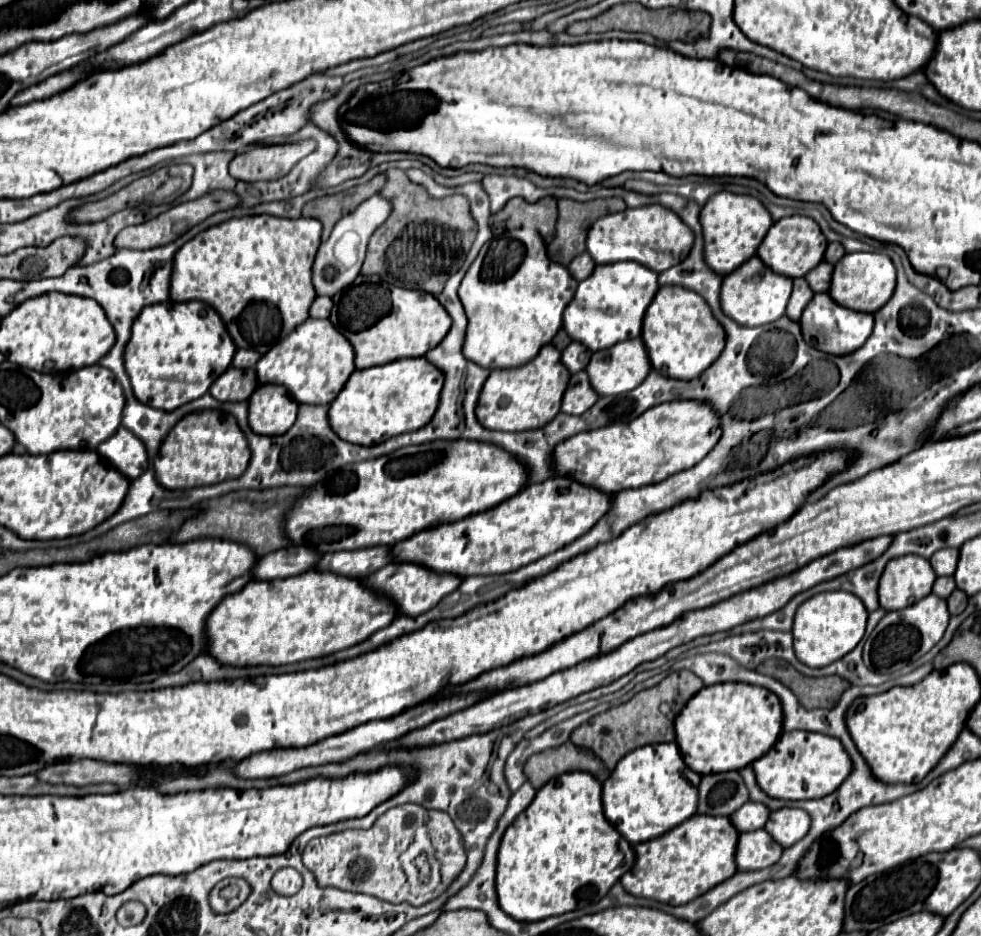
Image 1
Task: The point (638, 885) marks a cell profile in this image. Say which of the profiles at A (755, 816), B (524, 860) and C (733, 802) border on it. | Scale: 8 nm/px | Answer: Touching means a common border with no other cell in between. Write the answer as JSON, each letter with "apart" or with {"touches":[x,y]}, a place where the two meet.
{"A":{"touches":[734,825]},"B":{"touches":[632,865]},"C":{"touches":[714,815]}}

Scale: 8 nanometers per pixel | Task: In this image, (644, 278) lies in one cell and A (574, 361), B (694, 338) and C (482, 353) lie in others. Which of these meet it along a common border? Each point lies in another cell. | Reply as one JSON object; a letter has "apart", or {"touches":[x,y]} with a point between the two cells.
{"A":{"touches":[582,345]},"B":{"touches":[646,310]},"C":{"touches":[567,304]}}

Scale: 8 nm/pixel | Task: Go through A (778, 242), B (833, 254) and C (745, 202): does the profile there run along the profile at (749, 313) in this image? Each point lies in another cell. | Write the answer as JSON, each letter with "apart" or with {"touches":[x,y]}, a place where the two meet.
{"A":{"touches":[771,269]},"B":"apart","C":{"touches":[740,265]}}

